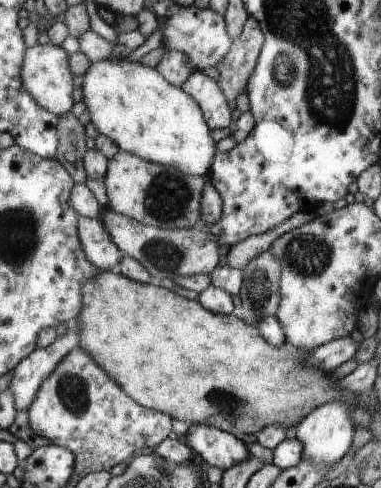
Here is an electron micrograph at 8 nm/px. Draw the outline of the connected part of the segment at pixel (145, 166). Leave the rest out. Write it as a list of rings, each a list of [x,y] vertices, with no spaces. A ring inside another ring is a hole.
[[[122,150],[107,163],[103,179],[108,195],[107,205],[116,213],[142,225],[162,229],[190,229],[201,219],[204,178],[188,175],[174,167],[152,163]]]

